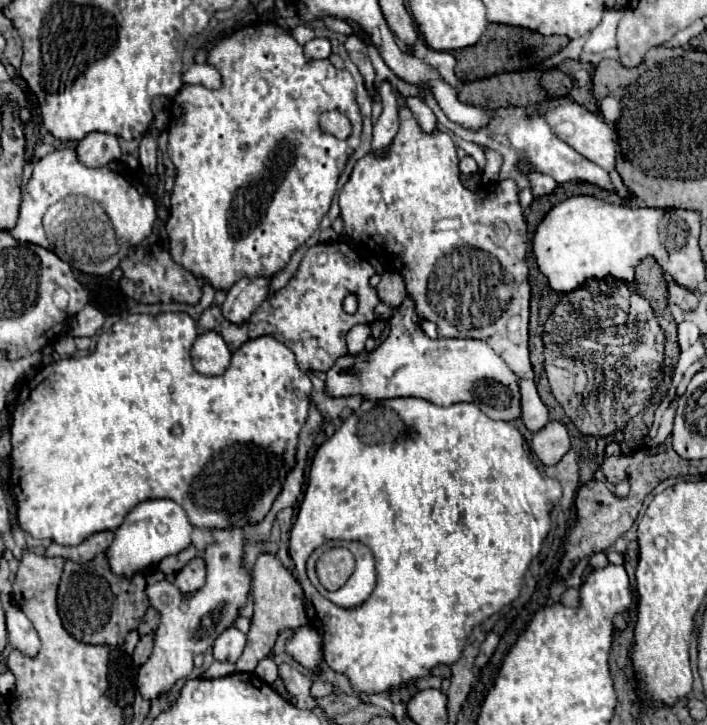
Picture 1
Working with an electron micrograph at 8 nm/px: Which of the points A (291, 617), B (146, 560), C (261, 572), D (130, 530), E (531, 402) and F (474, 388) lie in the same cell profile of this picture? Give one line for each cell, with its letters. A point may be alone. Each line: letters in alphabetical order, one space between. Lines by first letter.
A C
B D
E
F

